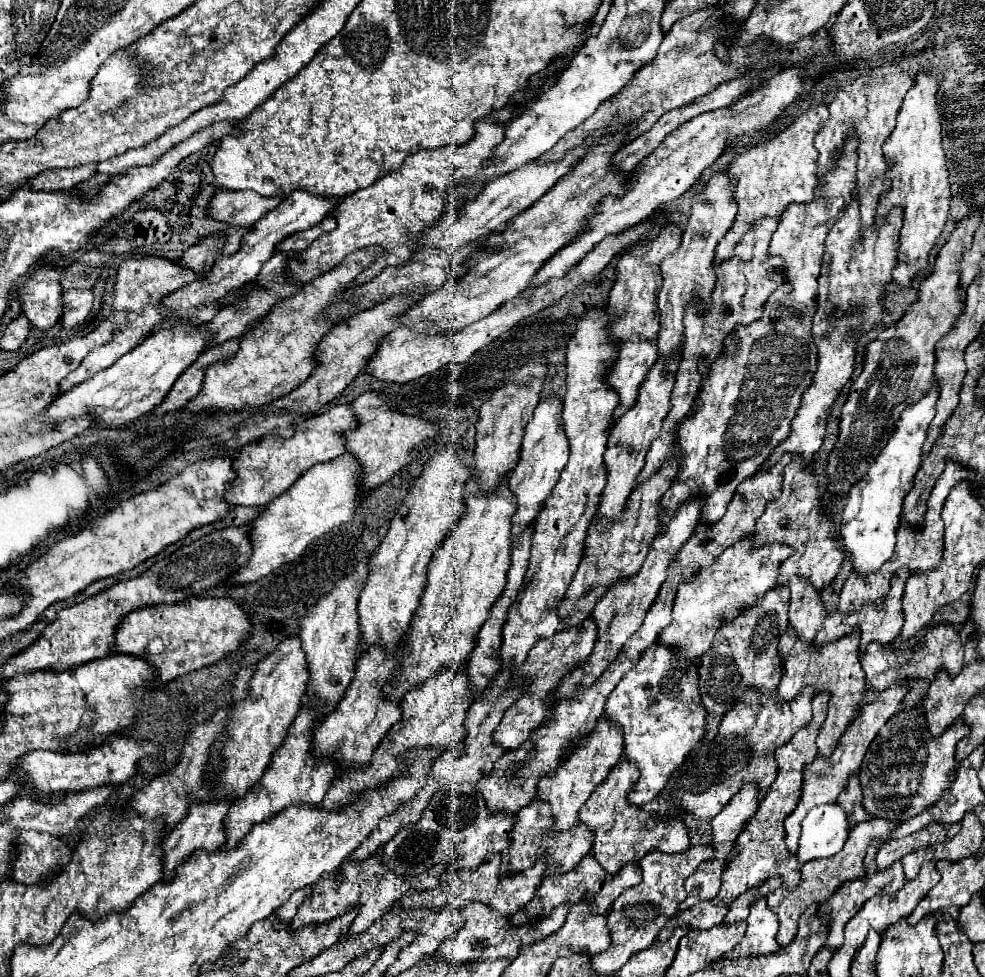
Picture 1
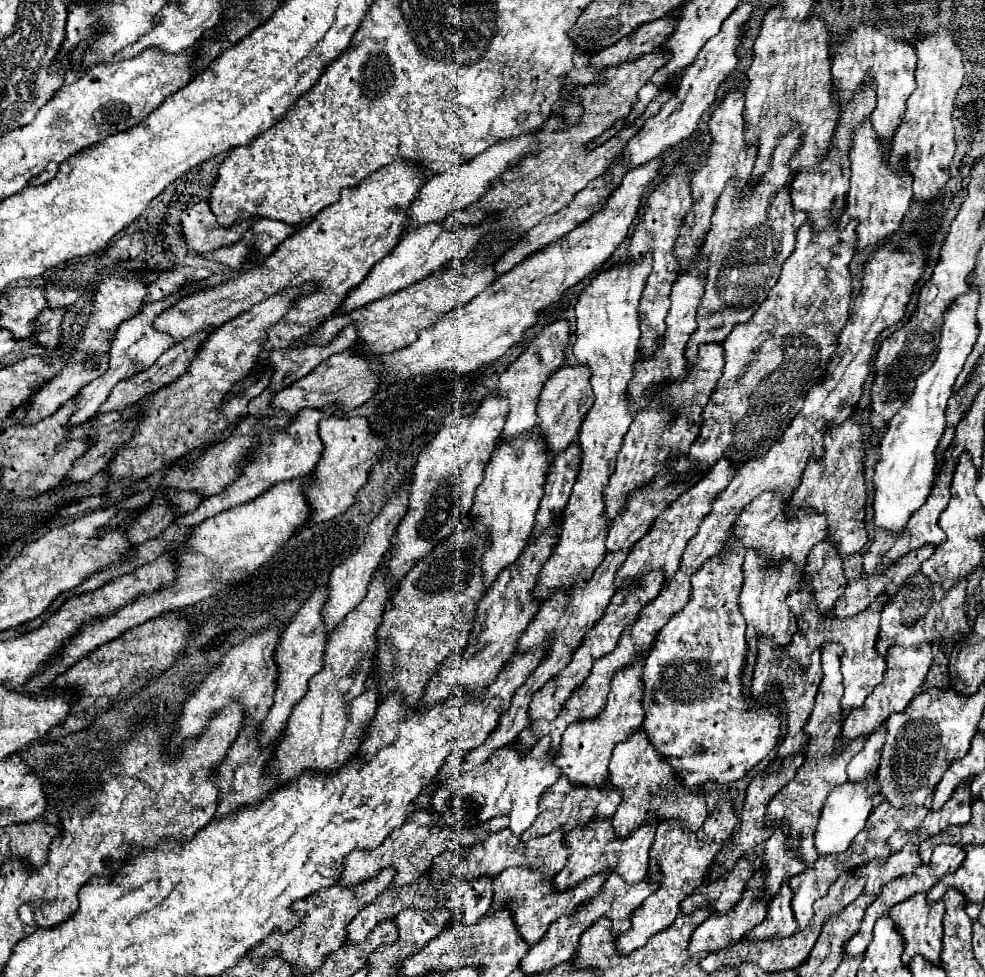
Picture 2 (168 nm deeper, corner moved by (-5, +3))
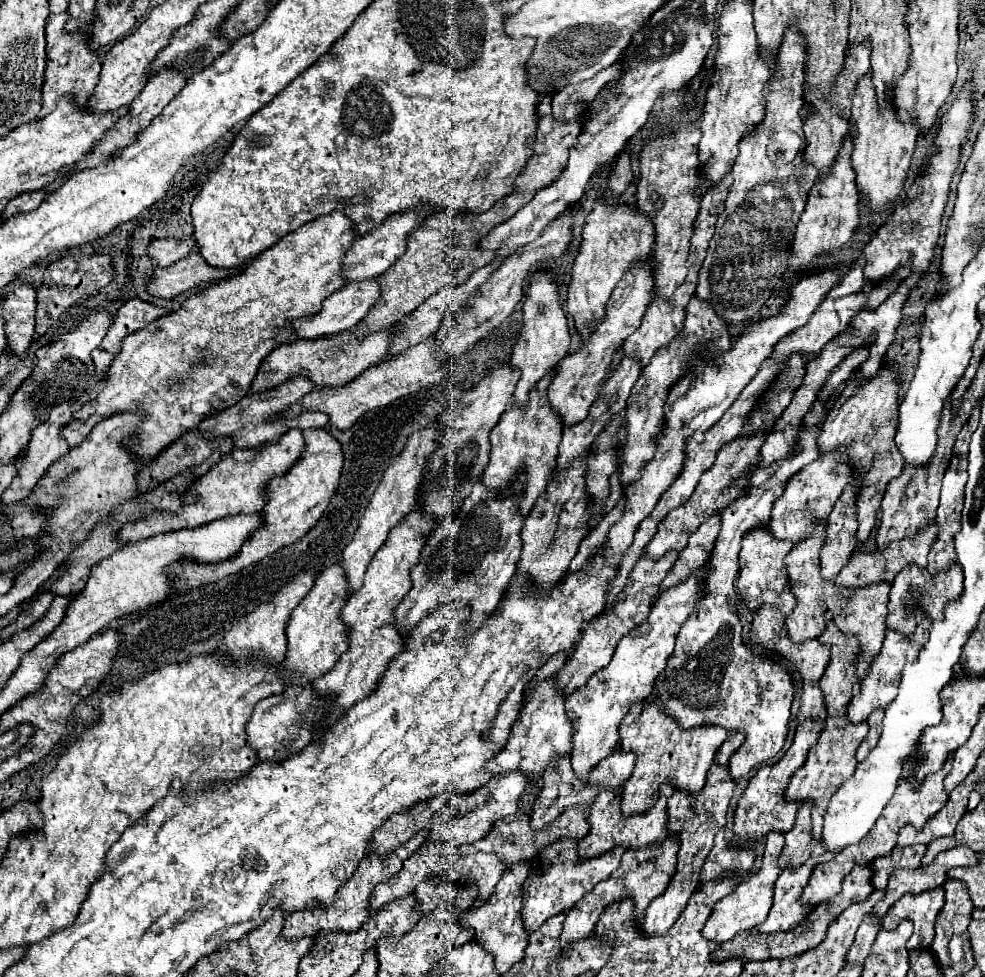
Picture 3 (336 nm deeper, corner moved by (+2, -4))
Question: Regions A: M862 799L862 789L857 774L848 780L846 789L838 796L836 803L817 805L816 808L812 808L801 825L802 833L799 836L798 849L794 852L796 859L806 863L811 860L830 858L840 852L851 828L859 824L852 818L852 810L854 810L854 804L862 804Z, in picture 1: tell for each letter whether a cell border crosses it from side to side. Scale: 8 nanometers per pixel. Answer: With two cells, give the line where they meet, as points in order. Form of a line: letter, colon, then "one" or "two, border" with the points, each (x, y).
A: two, border (834, 803), (837, 803), (843, 809), (846, 815), (848, 831)

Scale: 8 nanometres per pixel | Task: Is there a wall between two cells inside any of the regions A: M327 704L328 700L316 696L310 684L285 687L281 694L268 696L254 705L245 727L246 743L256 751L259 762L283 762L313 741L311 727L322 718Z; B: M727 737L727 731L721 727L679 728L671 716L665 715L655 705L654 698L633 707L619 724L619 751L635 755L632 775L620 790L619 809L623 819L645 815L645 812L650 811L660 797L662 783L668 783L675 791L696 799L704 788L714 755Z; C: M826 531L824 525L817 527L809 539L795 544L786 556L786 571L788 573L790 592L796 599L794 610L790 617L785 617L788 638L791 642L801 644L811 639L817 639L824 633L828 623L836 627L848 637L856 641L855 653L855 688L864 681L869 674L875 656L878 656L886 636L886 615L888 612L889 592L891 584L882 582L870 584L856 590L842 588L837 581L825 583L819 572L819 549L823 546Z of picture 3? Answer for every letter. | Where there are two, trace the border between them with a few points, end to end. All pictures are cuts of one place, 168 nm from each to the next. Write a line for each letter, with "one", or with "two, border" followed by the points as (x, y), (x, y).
A: one
B: one
C: one

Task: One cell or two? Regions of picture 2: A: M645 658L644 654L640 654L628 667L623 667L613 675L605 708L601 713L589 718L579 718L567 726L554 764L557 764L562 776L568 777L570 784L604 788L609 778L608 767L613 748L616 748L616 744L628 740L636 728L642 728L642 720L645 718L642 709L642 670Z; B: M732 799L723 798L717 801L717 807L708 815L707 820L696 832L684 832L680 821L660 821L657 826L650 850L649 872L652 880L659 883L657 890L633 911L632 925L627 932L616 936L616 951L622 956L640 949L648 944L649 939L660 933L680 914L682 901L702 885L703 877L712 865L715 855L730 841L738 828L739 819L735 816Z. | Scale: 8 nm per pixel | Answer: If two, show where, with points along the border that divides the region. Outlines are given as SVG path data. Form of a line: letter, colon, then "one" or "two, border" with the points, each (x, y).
A: one
B: one

